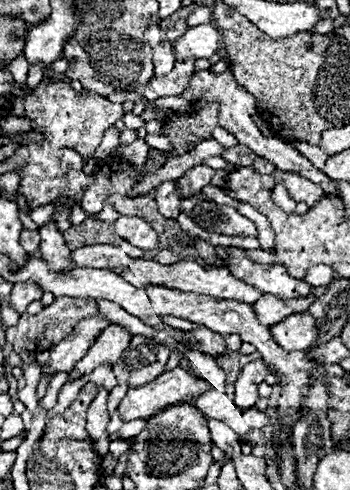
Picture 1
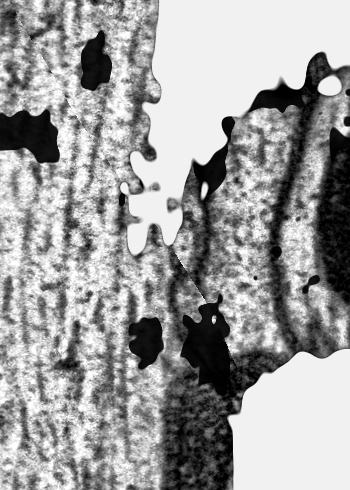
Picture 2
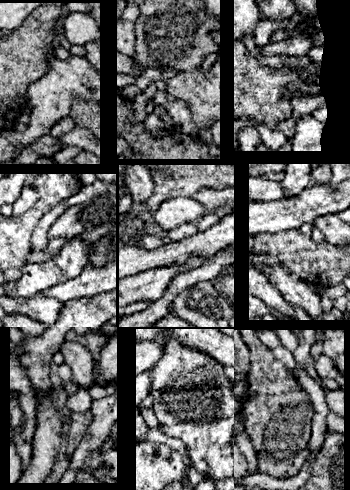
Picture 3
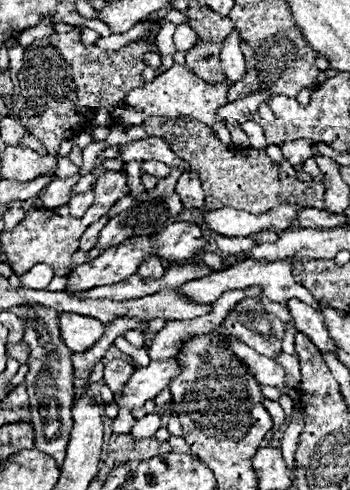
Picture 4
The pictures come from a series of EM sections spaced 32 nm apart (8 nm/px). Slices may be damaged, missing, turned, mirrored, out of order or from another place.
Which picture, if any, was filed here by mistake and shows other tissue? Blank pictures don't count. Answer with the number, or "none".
2

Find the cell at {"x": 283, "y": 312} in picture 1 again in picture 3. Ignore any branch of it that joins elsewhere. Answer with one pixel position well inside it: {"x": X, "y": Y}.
{"x": 44, "y": 310}

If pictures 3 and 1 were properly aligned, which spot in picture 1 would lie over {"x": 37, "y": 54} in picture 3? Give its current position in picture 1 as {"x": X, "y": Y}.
{"x": 247, "y": 64}

